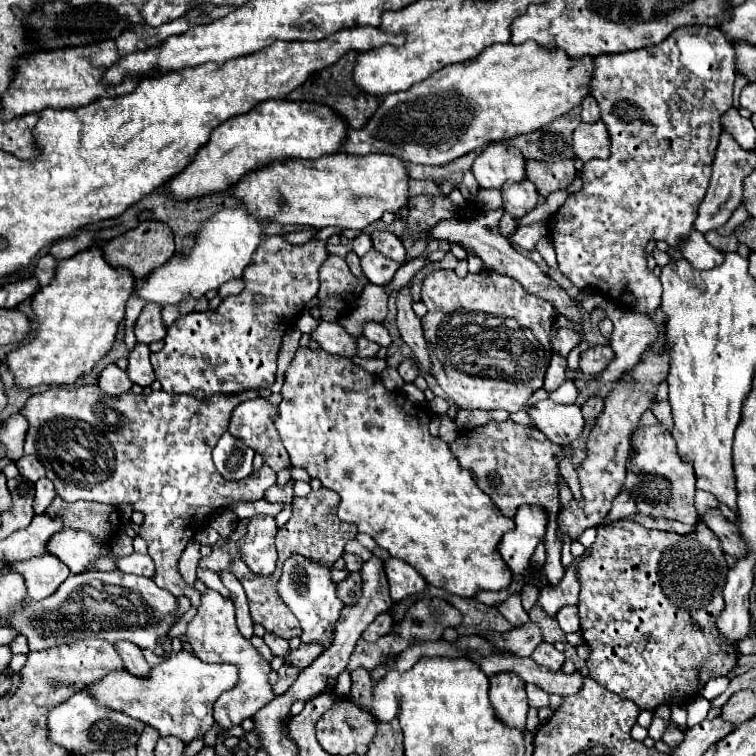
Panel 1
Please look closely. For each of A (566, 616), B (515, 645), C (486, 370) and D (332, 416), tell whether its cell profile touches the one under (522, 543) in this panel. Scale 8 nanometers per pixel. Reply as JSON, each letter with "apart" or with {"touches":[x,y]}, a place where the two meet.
{"A":"apart","B":"apart","C":"apart","D":{"touches":[498,545]}}

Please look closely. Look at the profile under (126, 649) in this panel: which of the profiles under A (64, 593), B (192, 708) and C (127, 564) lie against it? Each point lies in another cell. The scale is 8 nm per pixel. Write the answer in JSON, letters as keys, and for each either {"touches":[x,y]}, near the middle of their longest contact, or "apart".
{"A":{"touches":[130,642]},"B":{"touches":[138,676]},"C":"apart"}

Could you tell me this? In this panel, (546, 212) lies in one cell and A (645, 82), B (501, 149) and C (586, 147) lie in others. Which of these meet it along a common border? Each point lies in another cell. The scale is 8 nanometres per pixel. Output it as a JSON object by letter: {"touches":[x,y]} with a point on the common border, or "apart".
{"A":{"touches":[558,209]},"B":"apart","C":"apart"}

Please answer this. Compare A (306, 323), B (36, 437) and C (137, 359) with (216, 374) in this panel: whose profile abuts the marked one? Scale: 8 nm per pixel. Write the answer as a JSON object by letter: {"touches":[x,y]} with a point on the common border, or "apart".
{"A":{"touches":[297,318]},"B":{"touches":[209,396]},"C":{"touches":[151,366]}}

